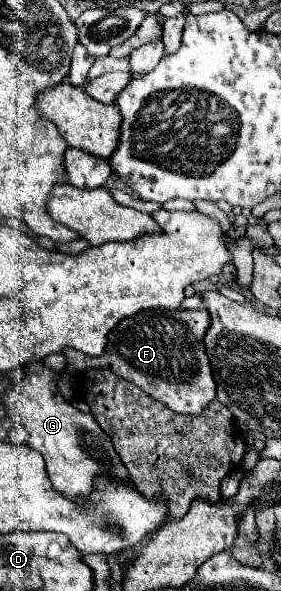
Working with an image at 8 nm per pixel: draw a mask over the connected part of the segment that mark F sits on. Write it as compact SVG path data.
M148 309L120 321L108 335L108 345L100 357L88 357L76 349L64 349L66 367L76 371L102 367L138 385L176 413L202 413L216 397L210 363L204 351L204 333L210 325L206 309Z

